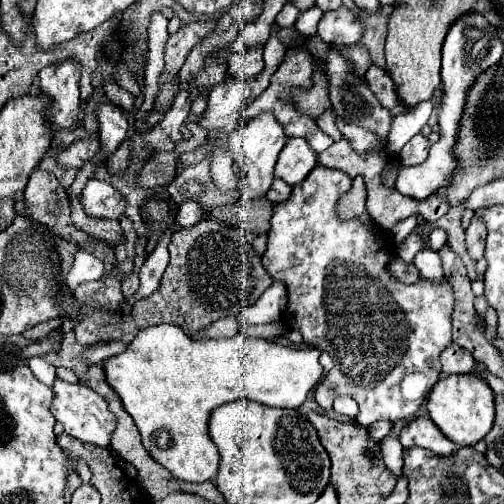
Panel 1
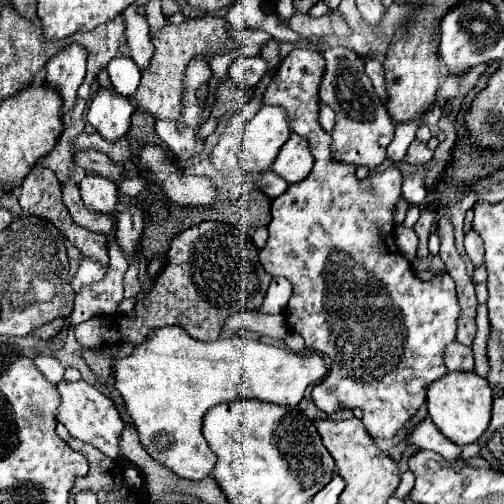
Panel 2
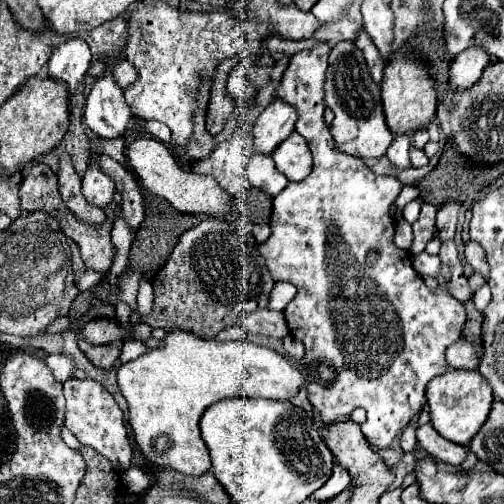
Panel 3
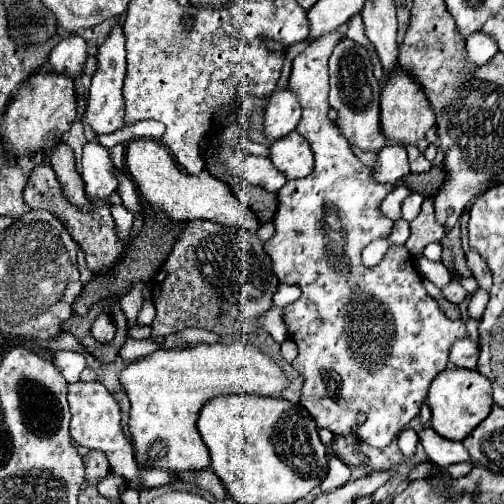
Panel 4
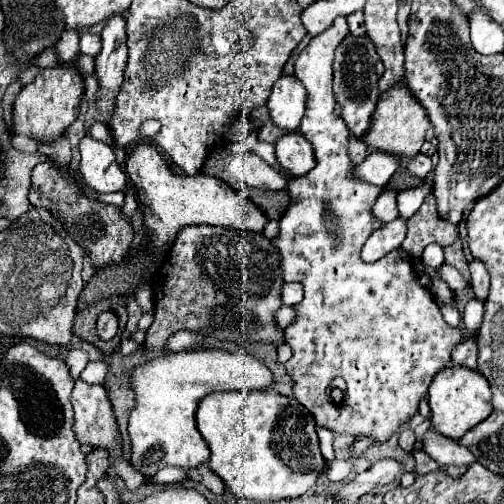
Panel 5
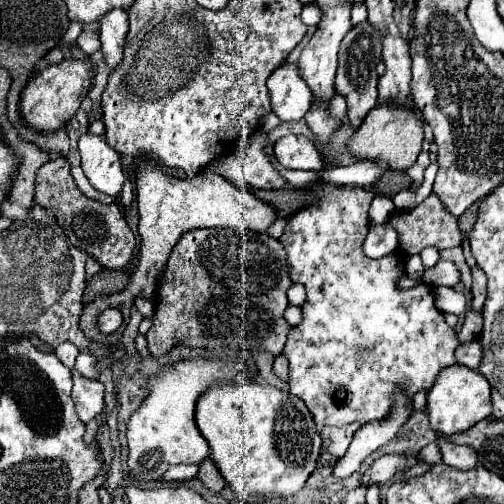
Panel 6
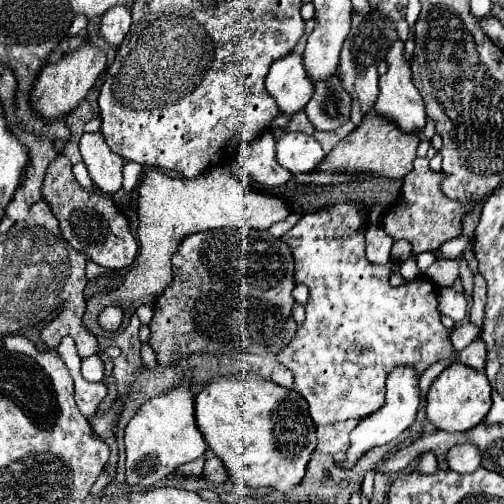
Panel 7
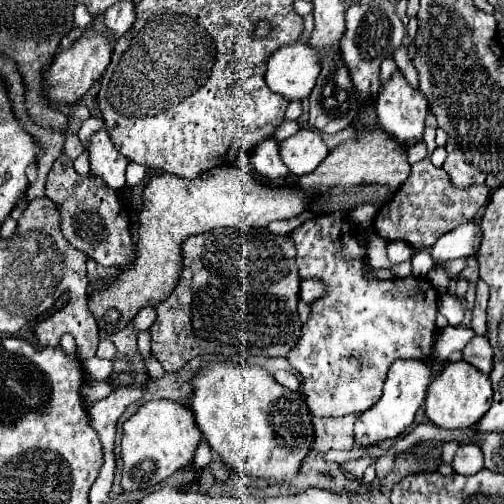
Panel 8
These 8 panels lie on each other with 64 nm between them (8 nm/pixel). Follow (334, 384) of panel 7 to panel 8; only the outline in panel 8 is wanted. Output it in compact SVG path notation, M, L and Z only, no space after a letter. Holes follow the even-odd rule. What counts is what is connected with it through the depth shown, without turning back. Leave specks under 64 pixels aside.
M338 210L326 216L306 220L302 226L290 232L296 246L296 266L302 280L316 278L324 282L324 296L310 304L310 318L302 326L300 340L288 352L288 362L302 376L300 392L306 396L310 414L316 418L338 418L348 414L360 414L372 408L382 396L382 386L388 368L394 360L430 360L434 340L436 340L436 302L438 292L428 278L396 278L394 282L384 282L376 276L368 276L368 264L364 260L364 246L358 238L358 230L348 218L346 210Z

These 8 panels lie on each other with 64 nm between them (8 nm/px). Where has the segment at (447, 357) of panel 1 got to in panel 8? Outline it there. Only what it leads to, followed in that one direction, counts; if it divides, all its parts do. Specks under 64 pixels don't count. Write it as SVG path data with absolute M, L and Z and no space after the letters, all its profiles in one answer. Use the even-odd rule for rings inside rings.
M486 336L472 338L466 346L466 352L462 350L462 360L472 364L474 368L478 368L484 374L490 374L490 370L492 370L492 348L490 348Z

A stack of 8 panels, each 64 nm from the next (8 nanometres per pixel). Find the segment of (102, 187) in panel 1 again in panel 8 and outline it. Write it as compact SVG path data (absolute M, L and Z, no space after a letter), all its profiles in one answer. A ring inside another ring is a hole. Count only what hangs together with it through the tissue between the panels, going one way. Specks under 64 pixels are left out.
M104 128L90 136L86 152L90 160L90 172L94 176L100 176L108 188L114 188L114 190L124 188L124 172L126 172L128 160L120 152L116 152Z

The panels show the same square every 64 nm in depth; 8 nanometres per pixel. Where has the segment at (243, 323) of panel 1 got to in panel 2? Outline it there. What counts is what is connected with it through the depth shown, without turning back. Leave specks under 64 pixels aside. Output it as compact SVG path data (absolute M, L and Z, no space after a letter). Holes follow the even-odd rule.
M272 278L270 288L264 296L264 304L260 304L260 308L256 308L254 312L258 312L258 314L282 314L290 296L292 296L290 282L286 282L284 278Z

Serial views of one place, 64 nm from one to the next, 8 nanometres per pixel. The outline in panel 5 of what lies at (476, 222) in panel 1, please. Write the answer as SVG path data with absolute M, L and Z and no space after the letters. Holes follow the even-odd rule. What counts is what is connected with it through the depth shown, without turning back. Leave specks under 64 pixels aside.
M472 260L470 262L470 272L472 272L472 290L478 298L486 298L488 296L488 290L490 290L490 276L488 276L488 270L484 268L484 264L480 260Z

